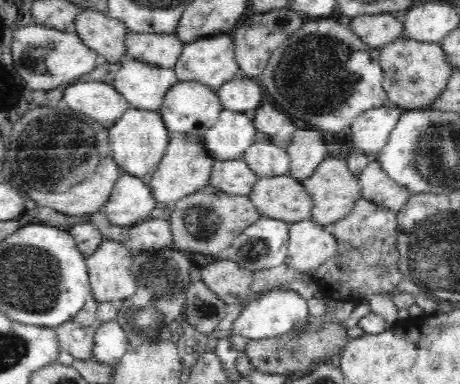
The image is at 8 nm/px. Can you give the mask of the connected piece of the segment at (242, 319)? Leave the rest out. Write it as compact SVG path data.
M278 288L266 291L263 296L248 302L242 309L240 316L232 324L232 334L248 338L249 341L260 338L275 338L281 334L287 334L310 315L307 307L307 301L295 291L284 291Z

